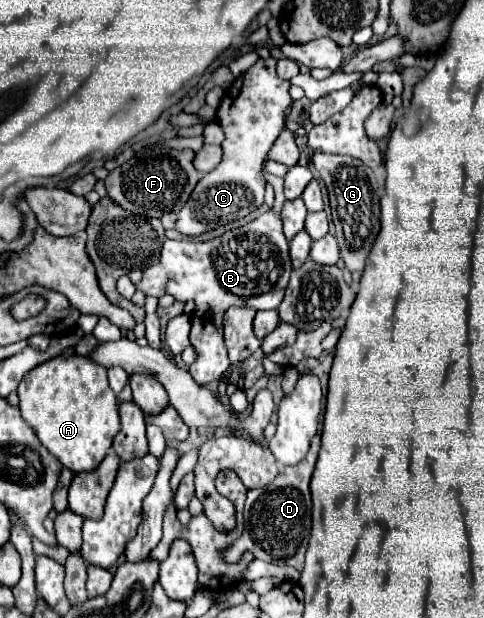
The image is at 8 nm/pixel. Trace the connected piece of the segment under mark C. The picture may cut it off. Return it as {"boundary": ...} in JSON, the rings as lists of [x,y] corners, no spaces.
{"boundary":[[[258,60],[248,72],[238,76],[234,84],[226,90],[224,100],[218,108],[218,124],[222,126],[226,138],[222,142],[222,162],[200,178],[188,202],[180,210],[176,230],[186,236],[198,236],[220,224],[234,222],[248,216],[264,204],[266,178],[262,172],[262,162],[268,156],[274,140],[284,130],[286,110],[292,104],[290,82],[276,74],[276,60]]]}

